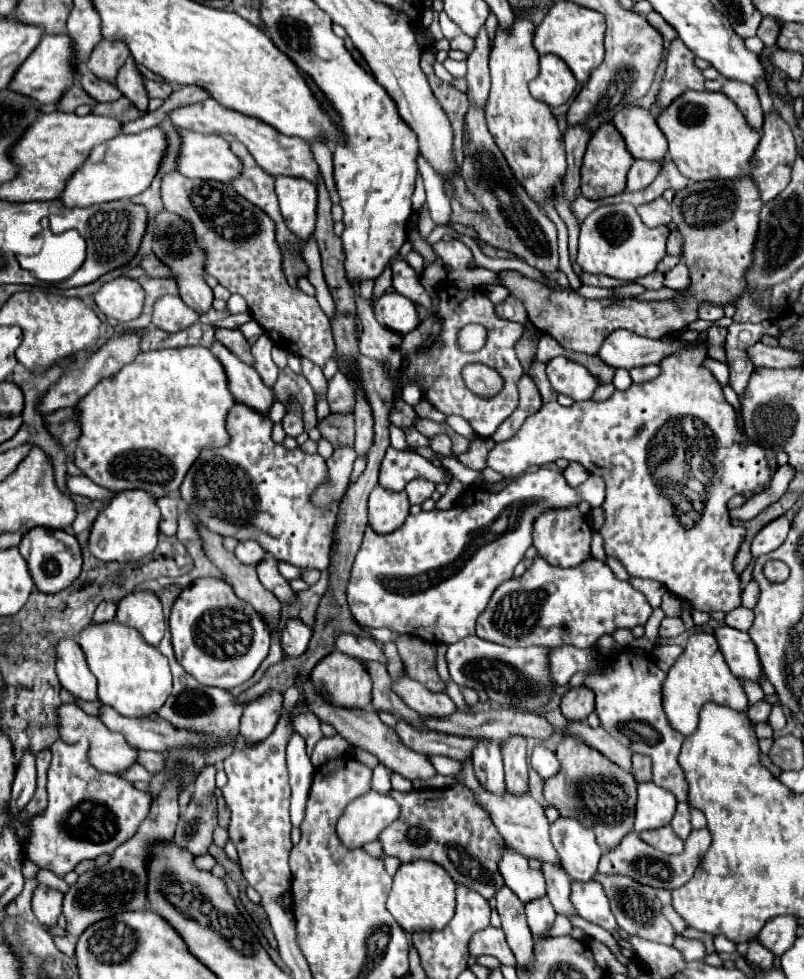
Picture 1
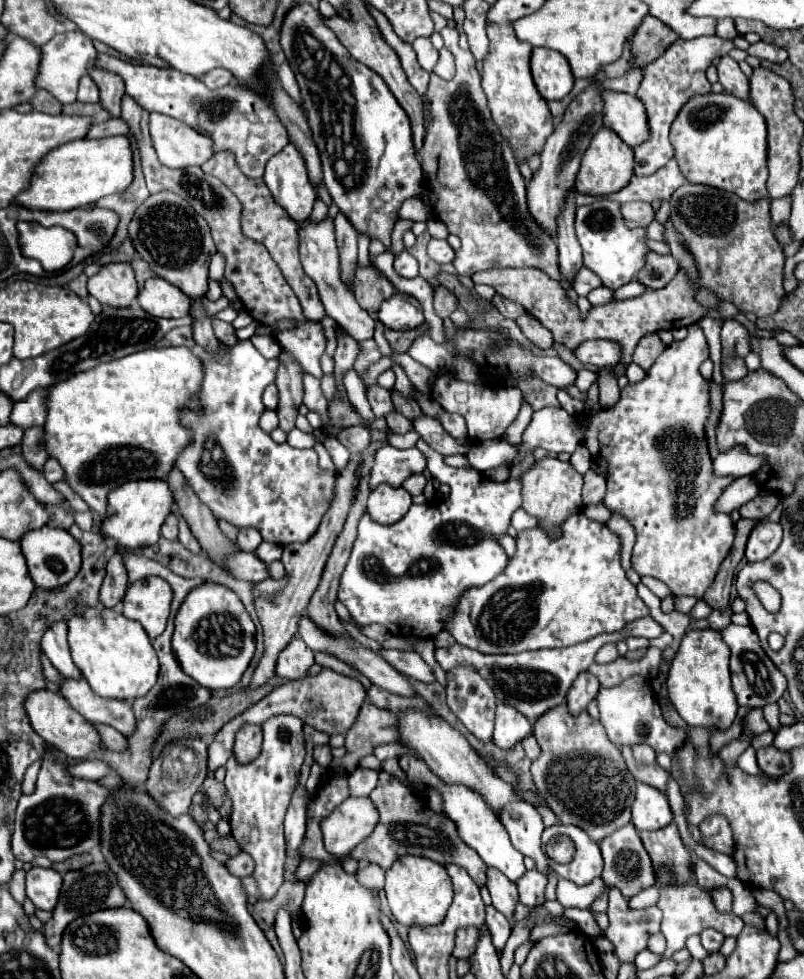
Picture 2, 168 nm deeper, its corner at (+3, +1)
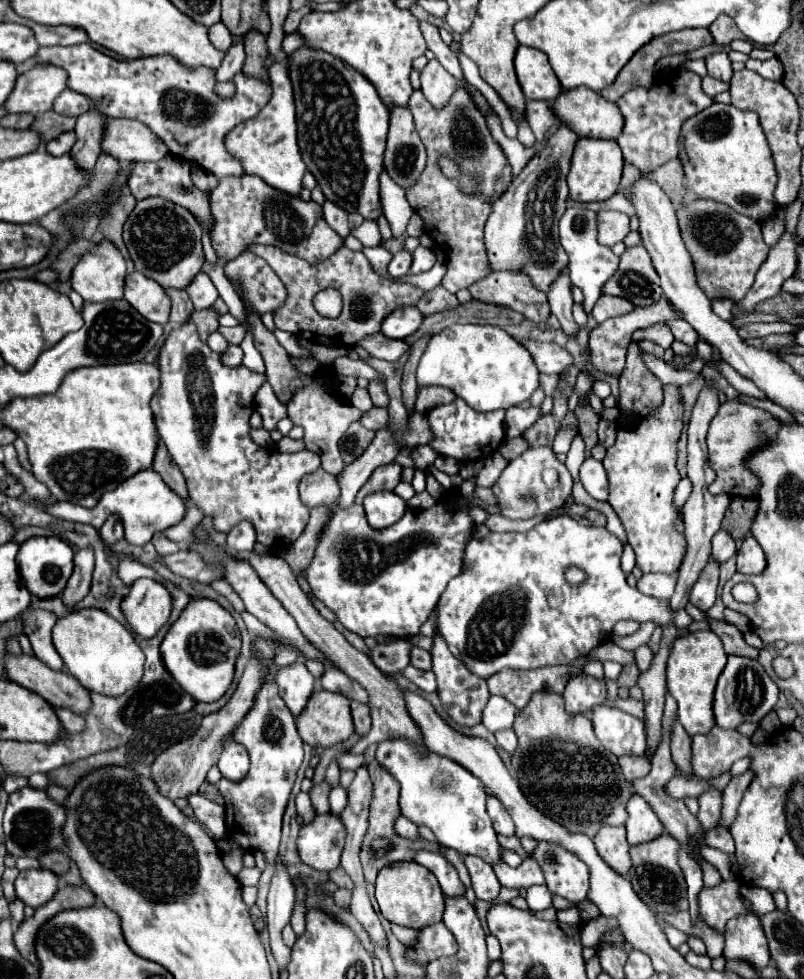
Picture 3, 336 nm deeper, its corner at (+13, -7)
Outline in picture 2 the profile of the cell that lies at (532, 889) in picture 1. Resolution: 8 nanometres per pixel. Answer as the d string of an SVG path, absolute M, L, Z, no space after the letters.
M404 756L398 760L400 762L400 768L406 772L408 780L410 782L424 782L428 784L430 788L436 788L442 792L442 798L444 798L444 812L456 822L458 826L458 832L460 832L460 838L470 846L474 848L480 858L486 862L486 866L492 866L492 868L498 868L508 880L516 882L520 880L524 874L526 874L526 866L524 866L524 856L522 852L518 852L512 844L510 844L510 836L506 836L506 828L502 828L502 822L498 820L498 816L486 806L486 802L482 800L482 796L478 792L472 792L470 788L466 786L450 786L450 784L444 784L440 782L432 772L430 768L416 760L416 758L410 758L410 756Z

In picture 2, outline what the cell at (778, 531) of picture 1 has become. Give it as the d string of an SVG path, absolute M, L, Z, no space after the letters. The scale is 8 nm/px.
M770 520L758 522L746 544L748 562L764 560L780 546L780 542L782 542L782 526L778 522L770 522Z

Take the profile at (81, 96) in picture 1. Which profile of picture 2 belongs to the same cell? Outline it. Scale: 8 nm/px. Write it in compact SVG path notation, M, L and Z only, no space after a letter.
M46 90L36 92L32 106L34 106L34 110L46 112L46 114L60 114L62 112L62 104L58 100L54 100L54 96L50 96L50 92L46 92Z

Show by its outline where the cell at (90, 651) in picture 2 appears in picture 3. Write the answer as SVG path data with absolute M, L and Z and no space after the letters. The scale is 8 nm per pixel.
M80 608L58 618L54 626L54 648L76 680L80 680L84 688L100 694L120 696L136 686L144 672L144 654L132 632L98 608Z

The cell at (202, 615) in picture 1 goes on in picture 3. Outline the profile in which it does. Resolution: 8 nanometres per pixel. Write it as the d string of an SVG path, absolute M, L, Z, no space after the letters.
M198 598L192 600L180 618L170 626L160 644L160 652L172 678L196 702L216 702L232 684L234 664L240 654L240 634L230 612L214 600Z

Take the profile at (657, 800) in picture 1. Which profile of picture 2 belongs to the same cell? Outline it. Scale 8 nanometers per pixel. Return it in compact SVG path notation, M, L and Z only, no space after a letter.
M638 782L636 798L632 802L632 824L636 830L658 830L672 822L672 812L668 806L668 798L658 788Z

